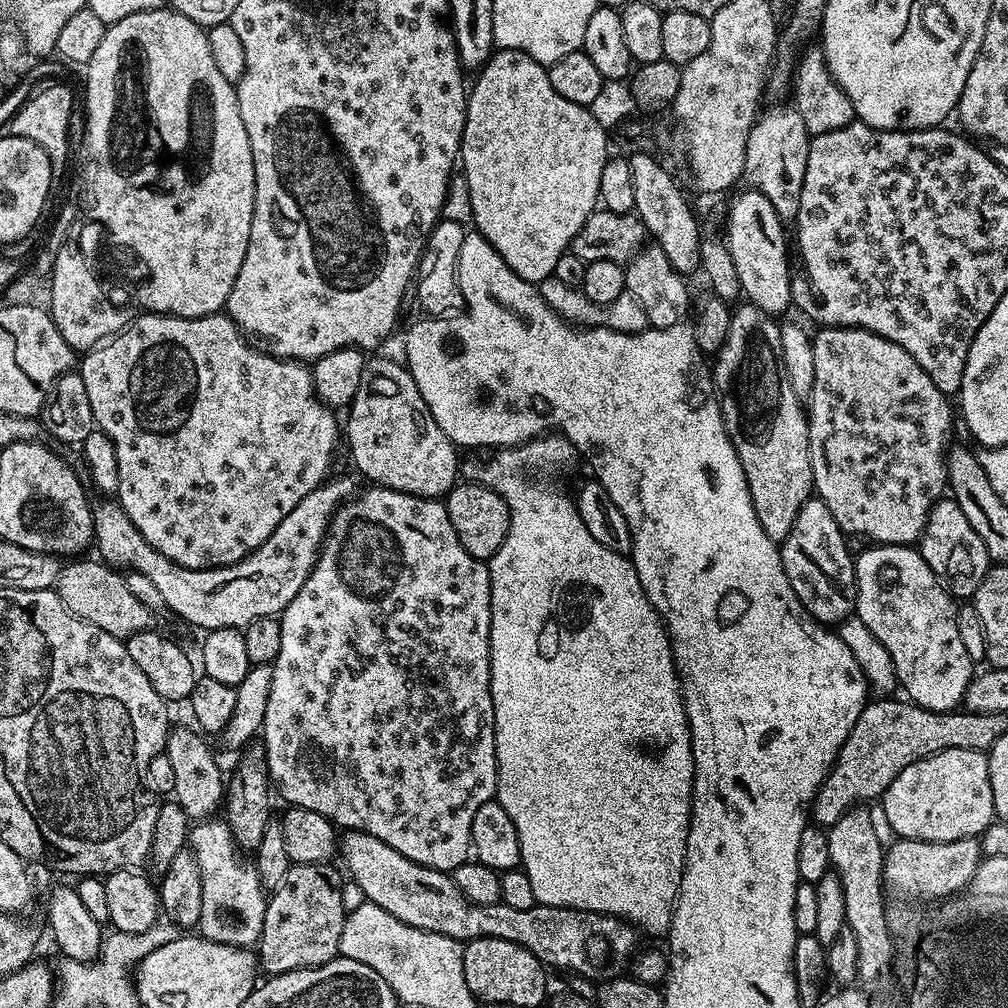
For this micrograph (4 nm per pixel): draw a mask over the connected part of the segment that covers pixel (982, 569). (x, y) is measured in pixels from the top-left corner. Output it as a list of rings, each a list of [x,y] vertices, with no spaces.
[[[941,498],[929,510],[928,521],[918,541],[918,550],[930,570],[934,570],[936,577],[944,581],[948,591],[956,598],[975,597],[990,567],[986,542],[978,538],[966,514],[962,514],[962,506],[958,506],[958,502],[951,498]]]

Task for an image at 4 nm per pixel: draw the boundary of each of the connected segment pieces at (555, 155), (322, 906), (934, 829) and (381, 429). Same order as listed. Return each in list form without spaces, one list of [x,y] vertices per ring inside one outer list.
[[[509,48],[493,51],[490,59],[475,76],[477,76],[476,81],[473,84],[471,81],[468,92],[464,138],[460,142],[458,157],[459,163],[462,165],[462,175],[469,183],[470,206],[473,207],[472,224],[475,231],[484,236],[486,242],[490,242],[490,246],[494,246],[494,250],[498,250],[498,254],[502,254],[502,262],[506,262],[506,266],[510,266],[510,270],[514,270],[514,274],[518,274],[518,278],[539,285],[555,273],[558,258],[562,258],[565,252],[571,249],[572,239],[582,230],[582,226],[590,218],[590,214],[597,211],[600,183],[602,182],[602,166],[606,166],[606,162],[610,158],[610,151],[608,152],[608,138],[610,136],[605,128],[598,124],[588,106],[562,98],[562,94],[558,94],[558,90],[554,90],[554,86],[550,86],[548,68],[534,62],[534,58],[530,58],[530,54],[522,54],[518,50],[510,50]]]
[[[293,864],[286,882],[267,897],[258,960],[269,977],[303,968],[317,968],[335,960],[346,915],[340,876],[327,864]]]
[[[946,749],[930,754],[908,765],[885,790],[884,820],[896,831],[897,837],[906,840],[929,840],[930,842],[954,842],[962,838],[976,838],[993,823],[994,790],[990,790],[988,757],[983,751],[974,749]]]
[[[380,356],[377,360],[369,359],[364,365],[362,370],[362,378],[360,379],[360,385],[358,390],[354,394],[348,412],[348,432],[346,428],[346,440],[348,436],[348,452],[352,455],[352,460],[356,463],[356,468],[362,475],[368,479],[373,485],[389,488],[390,490],[398,490],[399,492],[405,492],[411,496],[431,496],[433,498],[447,497],[448,491],[451,488],[456,487],[458,483],[458,464],[456,468],[456,452],[458,453],[457,445],[452,443],[452,439],[446,434],[442,434],[442,426],[438,426],[438,422],[434,422],[434,418],[430,414],[430,410],[426,406],[426,402],[422,398],[422,394],[418,390],[418,386],[414,382],[414,378],[409,374],[407,367],[399,359],[387,360],[386,357]]]

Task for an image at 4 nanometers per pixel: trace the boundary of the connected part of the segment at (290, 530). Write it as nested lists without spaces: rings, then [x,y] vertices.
[[[340,476],[337,480],[331,480],[321,484],[310,494],[306,494],[306,498],[302,498],[302,502],[298,502],[298,506],[294,506],[294,510],[290,510],[290,514],[286,514],[286,518],[282,518],[282,522],[276,527],[274,534],[270,534],[270,538],[266,538],[266,542],[262,542],[260,548],[253,550],[249,556],[242,557],[236,564],[221,564],[219,568],[194,568],[176,564],[158,550],[154,550],[154,546],[150,546],[150,542],[146,542],[146,538],[142,538],[142,534],[136,529],[134,522],[130,522],[130,518],[116,502],[104,504],[101,508],[95,509],[92,518],[94,548],[100,551],[98,556],[103,563],[117,570],[137,572],[143,577],[150,578],[152,585],[155,585],[161,595],[161,605],[165,609],[168,607],[174,615],[181,616],[186,623],[193,624],[194,627],[200,628],[199,630],[214,628],[243,630],[250,622],[254,622],[258,618],[279,617],[284,608],[290,606],[290,602],[294,602],[294,594],[298,594],[298,590],[302,590],[306,578],[314,570],[316,560],[320,556],[320,549],[324,546],[324,538],[328,535],[328,525],[332,523],[332,517],[336,515],[341,504],[349,498],[355,497],[358,492],[355,482],[348,476]]]

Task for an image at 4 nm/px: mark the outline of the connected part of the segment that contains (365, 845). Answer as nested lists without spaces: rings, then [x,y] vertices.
[[[345,831],[339,837],[338,852],[341,857],[344,855],[344,864],[348,867],[353,882],[360,887],[361,897],[365,901],[380,906],[387,914],[392,914],[400,922],[418,930],[432,931],[461,942],[478,938],[502,938],[530,950],[530,954],[534,954],[534,958],[538,958],[541,964],[549,969],[561,968],[564,972],[570,972],[573,977],[584,976],[593,982],[615,980],[616,977],[625,975],[638,952],[637,929],[616,916],[608,916],[605,912],[559,908],[545,904],[535,904],[530,910],[514,910],[514,906],[506,906],[503,902],[490,906],[475,904],[470,902],[470,898],[466,898],[466,894],[462,894],[462,890],[458,890],[449,873],[422,866],[406,858],[406,854],[398,854],[394,846],[386,846],[382,838],[374,838],[372,834]]]

